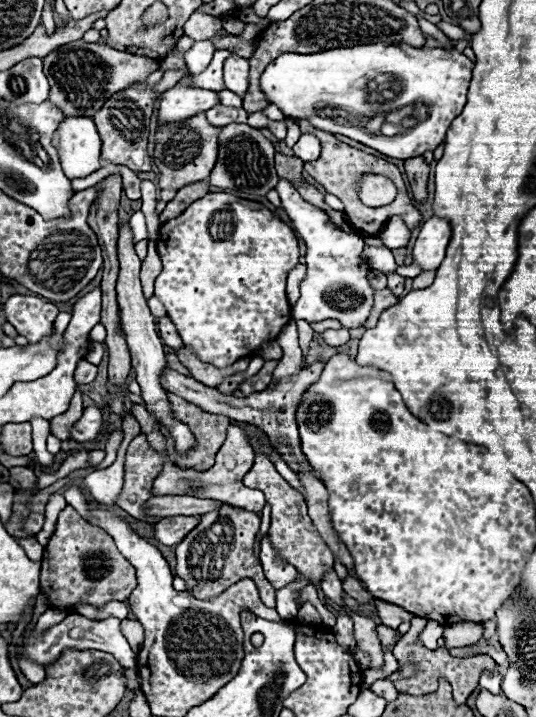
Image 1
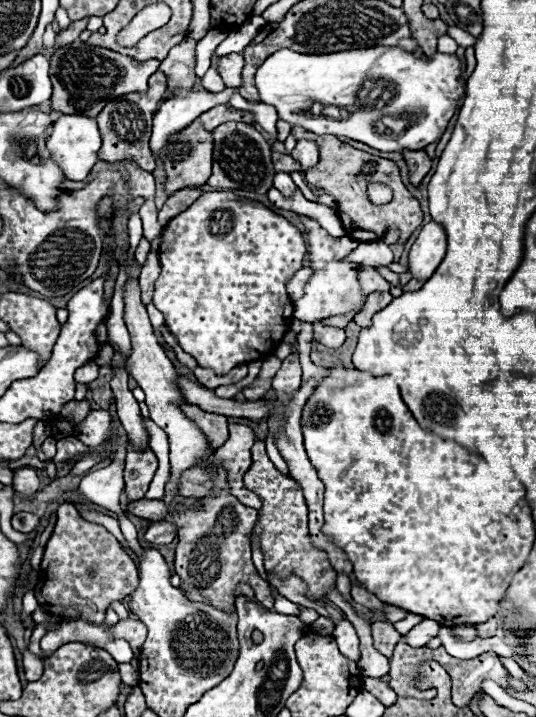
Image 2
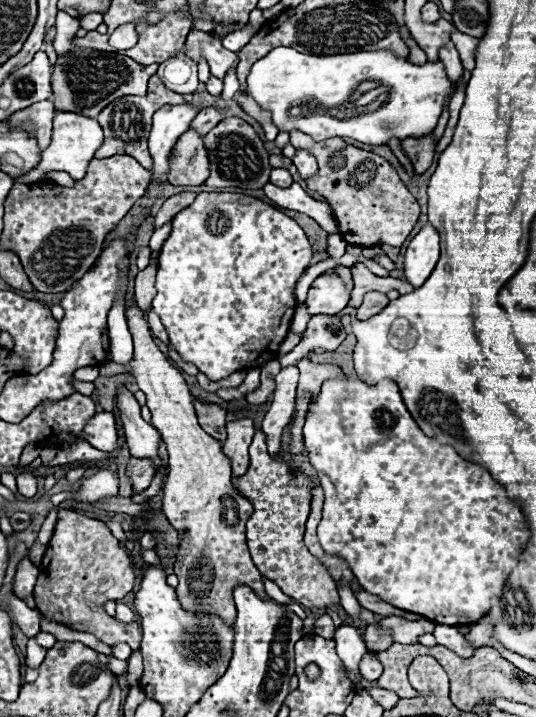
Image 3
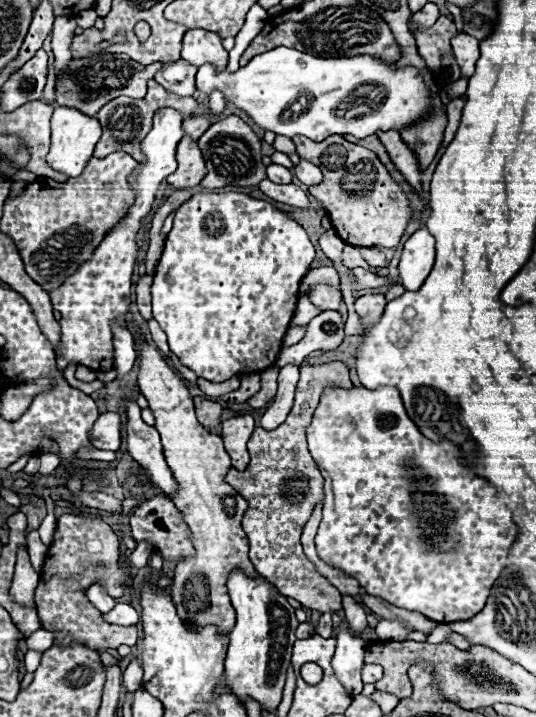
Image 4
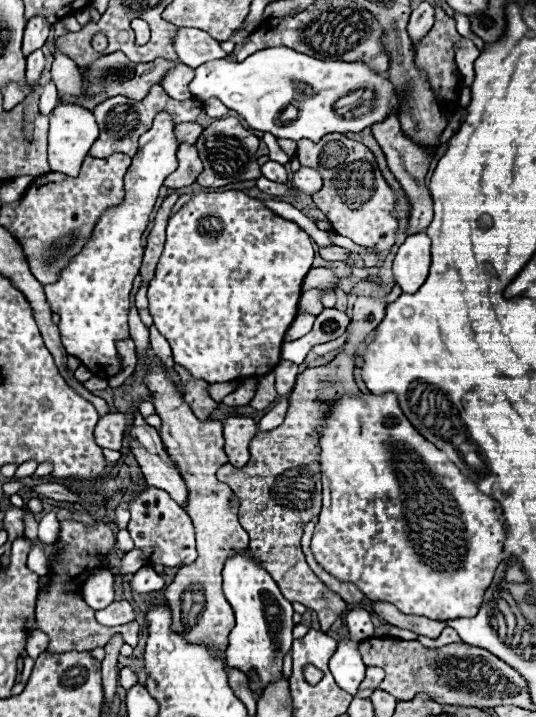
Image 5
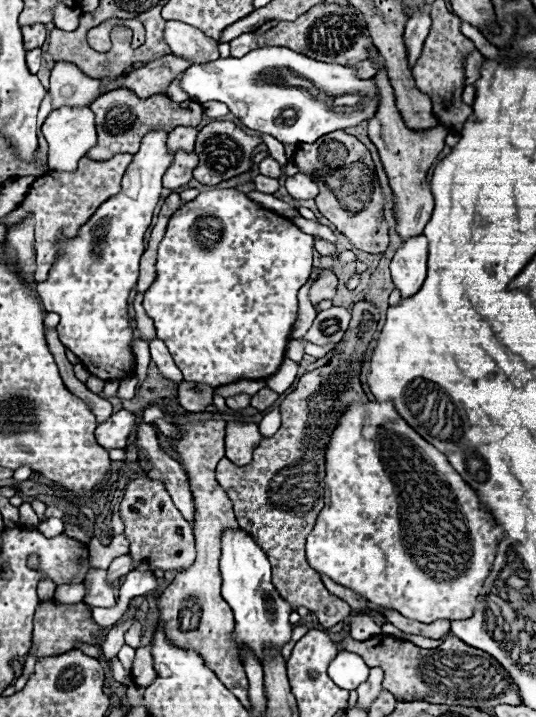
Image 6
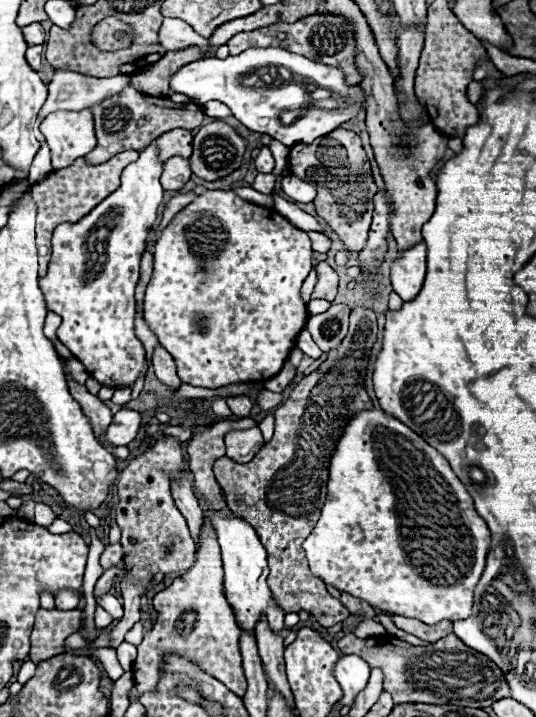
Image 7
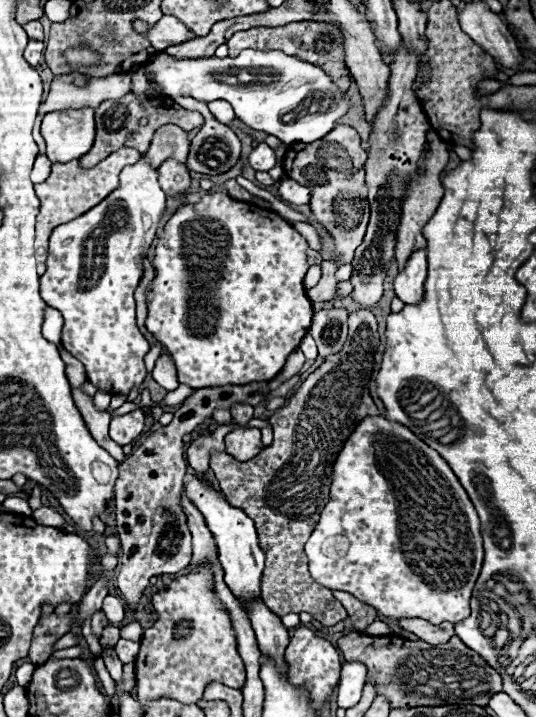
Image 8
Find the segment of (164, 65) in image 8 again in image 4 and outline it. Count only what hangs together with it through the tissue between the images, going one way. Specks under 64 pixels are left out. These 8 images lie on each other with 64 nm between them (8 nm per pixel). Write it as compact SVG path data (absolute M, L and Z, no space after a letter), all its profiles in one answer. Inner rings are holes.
M278 46L254 56L246 66L240 66L236 72L228 72L228 68L218 72L214 64L202 64L196 74L196 90L202 94L210 94L214 90L222 92L226 102L244 110L250 120L262 130L270 130L288 138L308 136L314 142L322 142L326 136L332 134L352 134L356 138L366 138L370 134L376 134L378 130L400 130L426 114L426 108L430 108L428 90L440 92L440 86L436 84L428 68L424 74L420 74L416 68L394 68L394 64L382 64L370 56L328 60L302 54L294 48ZM362 84L382 86L386 98L374 112L364 114L362 120L340 120L334 110L342 100L352 94L352 90ZM302 96L308 98L308 106L300 112L296 120L282 122L282 112L288 110L290 104L294 104Z

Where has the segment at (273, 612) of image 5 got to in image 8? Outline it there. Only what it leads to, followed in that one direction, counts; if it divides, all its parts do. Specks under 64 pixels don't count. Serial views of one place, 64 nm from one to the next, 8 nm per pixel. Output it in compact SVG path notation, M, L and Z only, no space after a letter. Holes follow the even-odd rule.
M192 476L192 480L184 484L184 490L186 490L186 496L192 500L192 504L202 512L210 532L214 534L214 540L218 546L218 556L220 556L222 568L226 572L224 580L230 586L230 590L234 592L234 596L238 600L248 598L248 596L260 598L264 552L258 546L254 522L240 508L234 508L218 488L214 488L208 480L204 480L200 476Z

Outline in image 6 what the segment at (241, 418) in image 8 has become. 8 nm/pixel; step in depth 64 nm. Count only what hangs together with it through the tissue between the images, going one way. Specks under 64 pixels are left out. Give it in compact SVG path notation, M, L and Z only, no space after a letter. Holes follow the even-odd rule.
M236 394L236 396L226 398L226 404L232 410L244 410L244 408L250 406L250 396L248 394Z

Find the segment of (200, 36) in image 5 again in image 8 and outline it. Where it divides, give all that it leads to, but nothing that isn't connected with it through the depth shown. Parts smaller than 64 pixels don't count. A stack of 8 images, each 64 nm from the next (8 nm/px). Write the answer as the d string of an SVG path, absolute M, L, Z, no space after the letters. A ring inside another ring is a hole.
M162 16L154 26L148 26L142 20L134 20L132 22L134 30L140 32L142 36L148 38L148 42L152 44L152 48L156 48L158 52L166 50L168 46L180 44L182 40L190 40L190 36L194 36L178 18L174 16Z

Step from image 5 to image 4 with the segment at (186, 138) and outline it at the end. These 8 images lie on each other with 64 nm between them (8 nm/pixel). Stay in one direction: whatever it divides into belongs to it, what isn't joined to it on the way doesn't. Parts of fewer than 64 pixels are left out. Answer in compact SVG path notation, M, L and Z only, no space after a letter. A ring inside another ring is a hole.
M192 116L190 120L182 122L184 134L188 134L192 140L198 140L202 136L202 132L206 132L206 128L210 128L210 122L208 122L208 118L202 118L202 116Z

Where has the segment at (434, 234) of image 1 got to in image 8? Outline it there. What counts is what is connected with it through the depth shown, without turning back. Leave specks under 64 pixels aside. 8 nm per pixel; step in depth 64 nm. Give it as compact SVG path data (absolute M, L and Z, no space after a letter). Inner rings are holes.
M426 250L414 252L406 262L406 268L396 274L394 290L404 304L420 304L424 300L426 282Z

